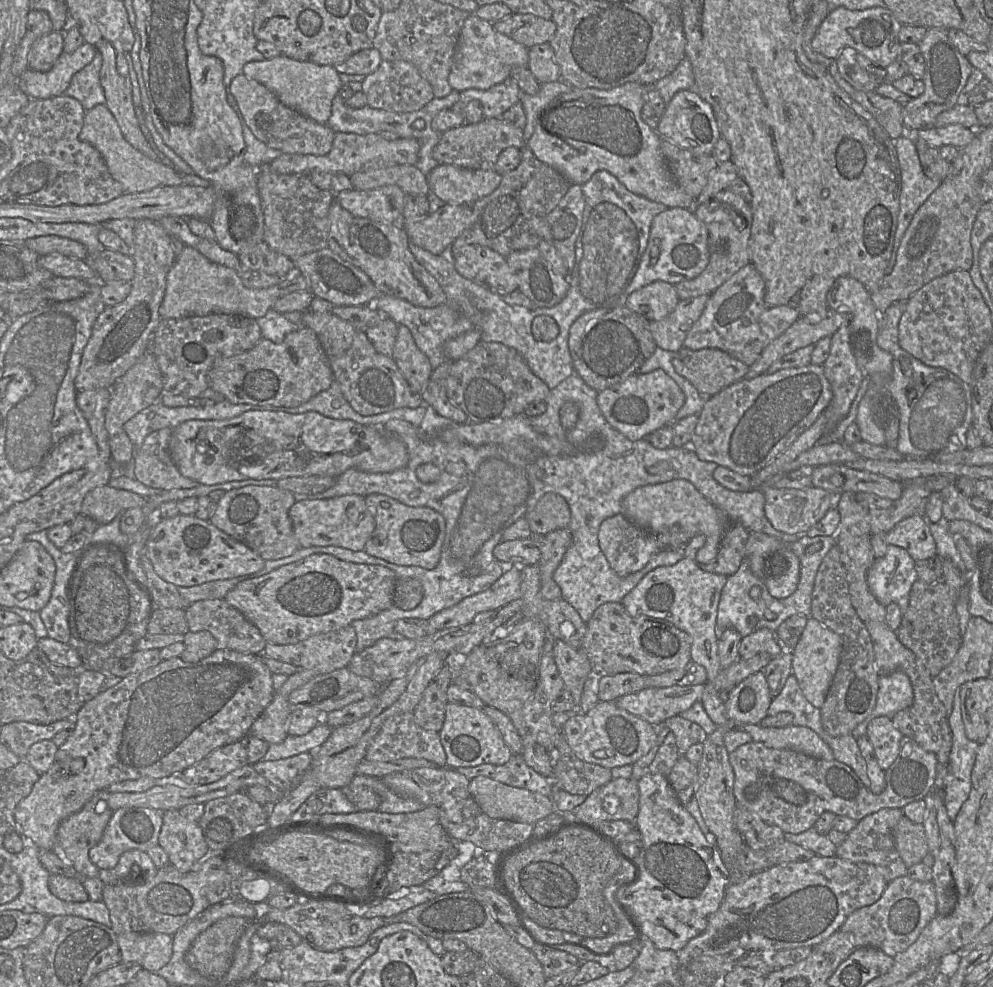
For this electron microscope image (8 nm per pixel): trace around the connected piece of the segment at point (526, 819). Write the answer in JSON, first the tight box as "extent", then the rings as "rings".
{"extent":[469,776,556,825],"rings":[[[486,776],[469,780],[469,792],[483,812],[494,819],[534,825],[556,810],[551,797]]]}

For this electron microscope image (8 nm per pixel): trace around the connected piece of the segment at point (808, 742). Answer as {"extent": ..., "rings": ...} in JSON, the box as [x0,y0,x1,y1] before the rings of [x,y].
{"extent":[740,724,832,761],"rings":[[[745,724],[740,728],[749,733],[752,741],[760,742],[768,748],[790,749],[815,759],[832,761],[831,748],[812,729],[805,726],[765,728],[759,724]]]}

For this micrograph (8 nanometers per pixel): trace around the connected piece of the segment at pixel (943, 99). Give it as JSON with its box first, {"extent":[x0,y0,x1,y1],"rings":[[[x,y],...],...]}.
{"extent":[902,28,973,133],"rings":[[[929,28],[917,44],[925,60],[924,92],[903,105],[902,123],[904,132],[915,133],[920,129],[932,127],[936,117],[951,108],[964,88],[973,67],[967,58],[960,54],[948,38],[947,29]]]}

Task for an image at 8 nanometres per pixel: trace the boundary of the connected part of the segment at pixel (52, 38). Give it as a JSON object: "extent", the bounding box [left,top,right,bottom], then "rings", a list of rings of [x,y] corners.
{"extent":[28,31,64,70],"rings":[[[52,31],[34,42],[28,53],[29,69],[50,70],[63,52],[64,31]]]}

